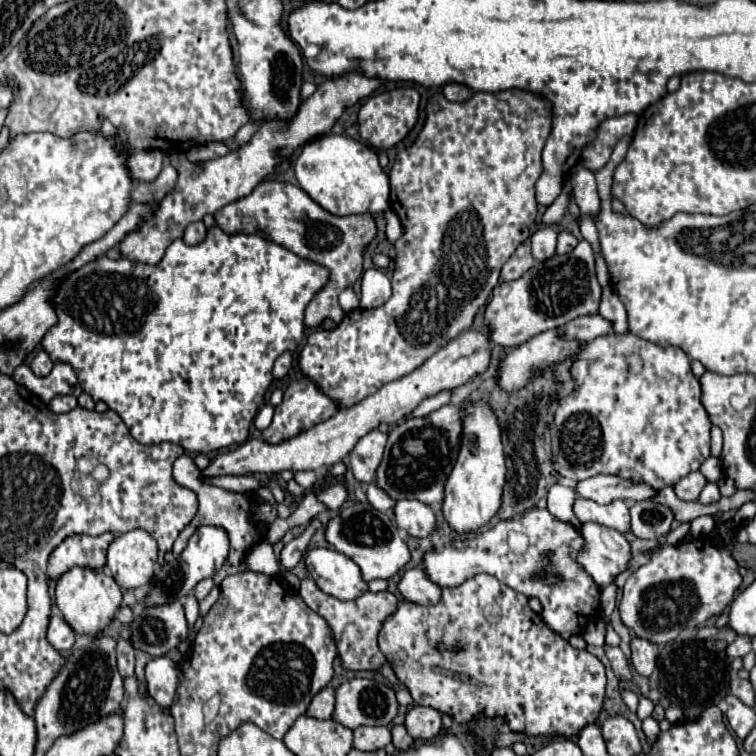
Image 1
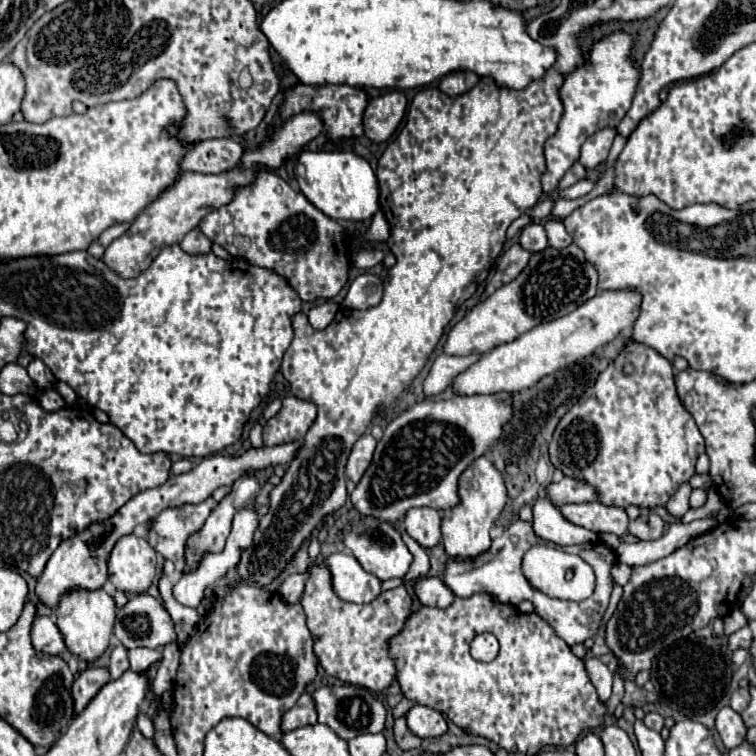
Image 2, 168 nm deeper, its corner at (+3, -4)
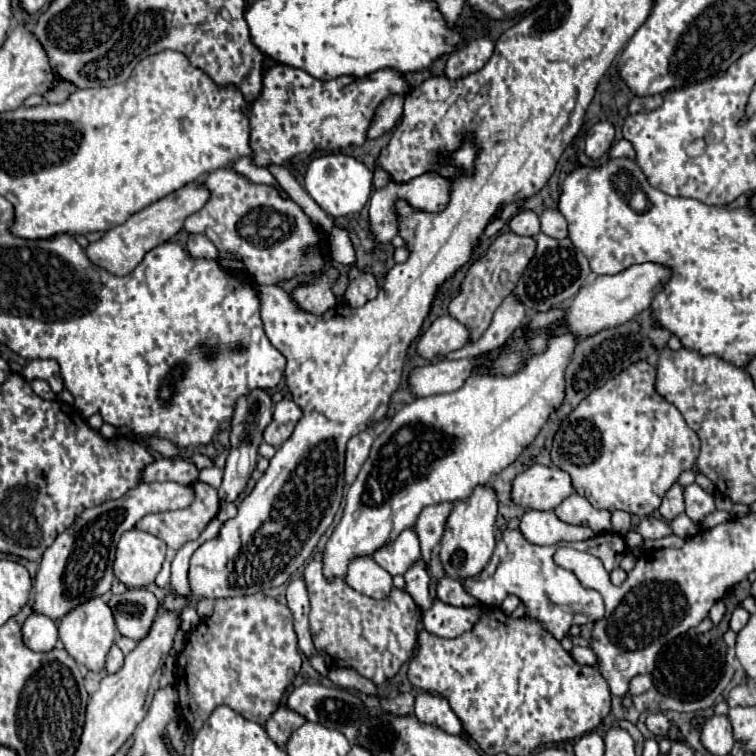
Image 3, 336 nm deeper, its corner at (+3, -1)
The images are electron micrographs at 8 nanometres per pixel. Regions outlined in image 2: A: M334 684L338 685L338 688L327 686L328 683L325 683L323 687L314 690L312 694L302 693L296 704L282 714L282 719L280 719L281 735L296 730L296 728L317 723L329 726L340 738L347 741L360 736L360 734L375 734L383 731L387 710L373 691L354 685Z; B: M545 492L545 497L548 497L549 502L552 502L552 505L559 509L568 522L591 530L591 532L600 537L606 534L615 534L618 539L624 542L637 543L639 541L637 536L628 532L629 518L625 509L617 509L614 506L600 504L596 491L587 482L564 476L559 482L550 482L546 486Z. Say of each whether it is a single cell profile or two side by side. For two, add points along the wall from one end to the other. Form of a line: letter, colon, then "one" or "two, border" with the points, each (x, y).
A: two, border (311, 694), (310, 697), (315, 709), (317, 722)
B: two, border (597, 501), (568, 502), (558, 508)

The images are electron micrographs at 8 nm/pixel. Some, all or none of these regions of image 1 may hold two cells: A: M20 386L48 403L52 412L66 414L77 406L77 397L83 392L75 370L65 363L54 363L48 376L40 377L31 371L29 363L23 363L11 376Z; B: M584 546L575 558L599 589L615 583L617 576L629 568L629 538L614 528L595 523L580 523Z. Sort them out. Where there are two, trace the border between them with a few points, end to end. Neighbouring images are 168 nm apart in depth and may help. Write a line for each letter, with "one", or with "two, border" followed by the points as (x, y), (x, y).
A: two, border (76, 397), (71, 394), (59, 394), (48, 403)
B: one

